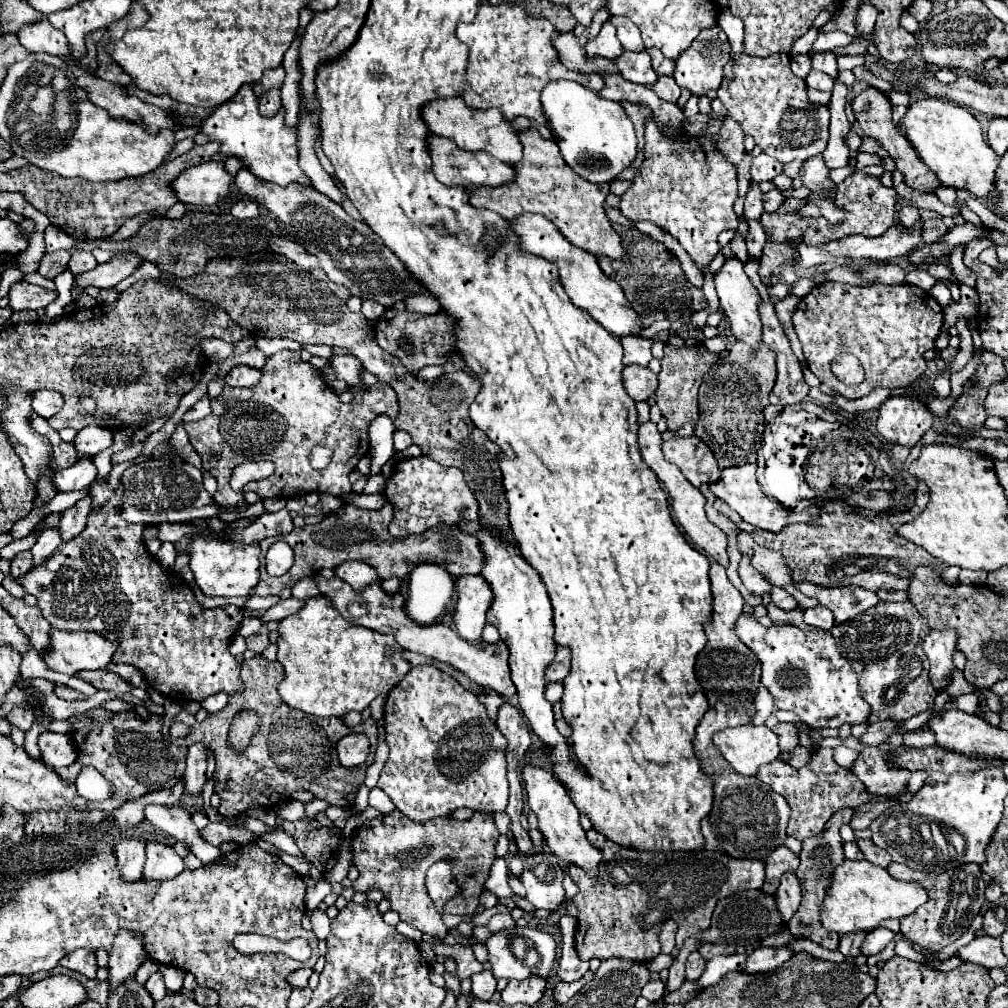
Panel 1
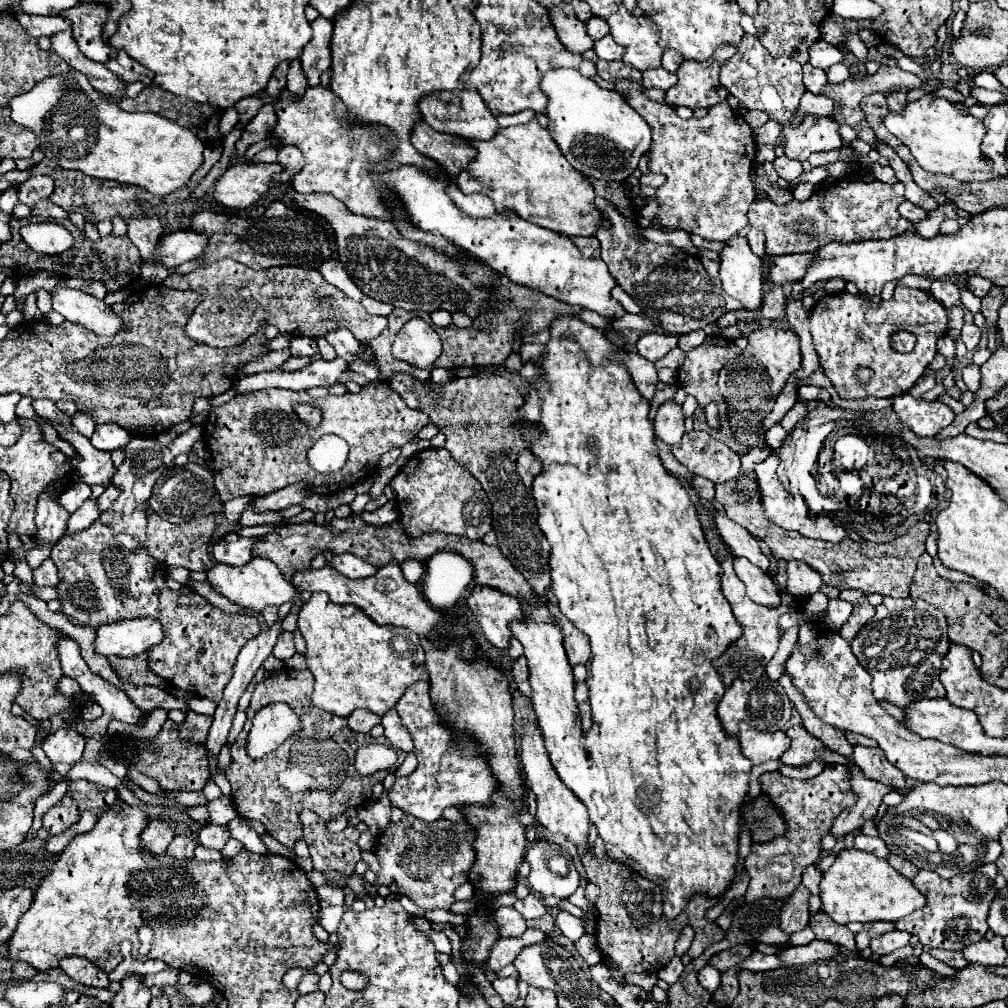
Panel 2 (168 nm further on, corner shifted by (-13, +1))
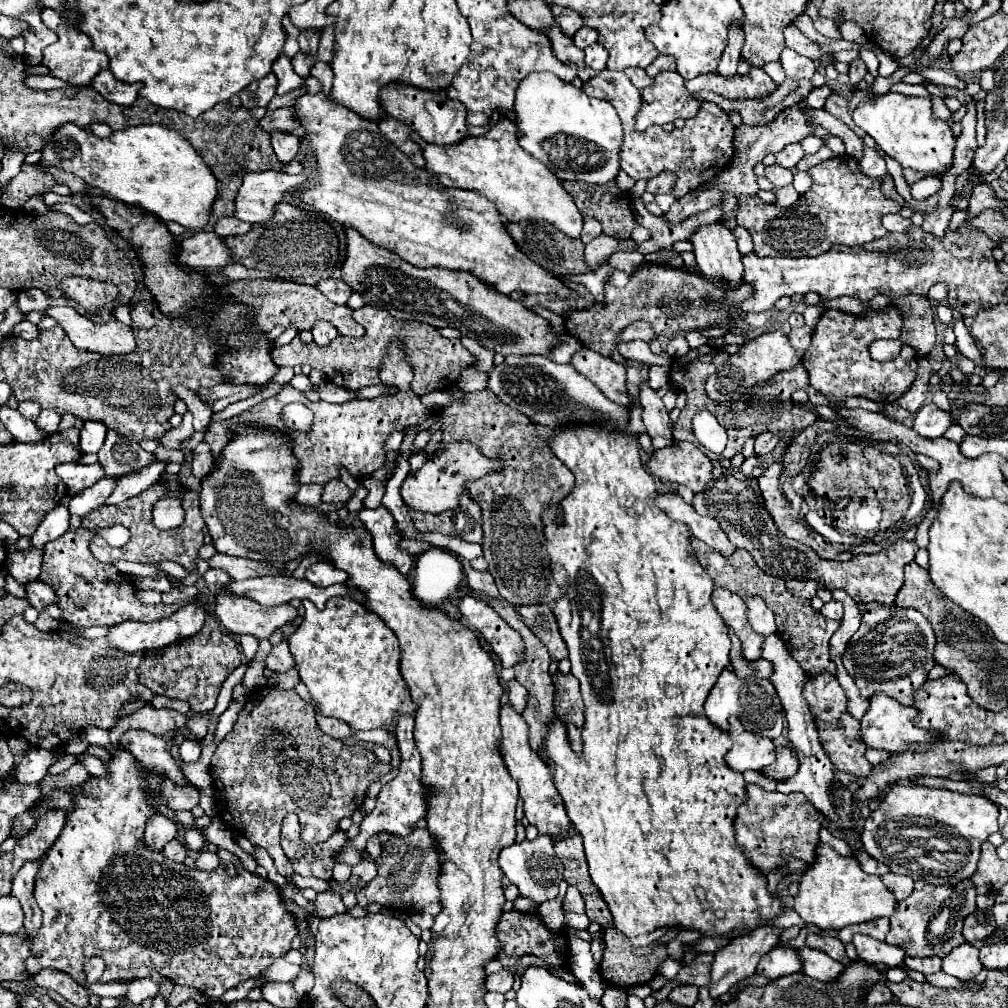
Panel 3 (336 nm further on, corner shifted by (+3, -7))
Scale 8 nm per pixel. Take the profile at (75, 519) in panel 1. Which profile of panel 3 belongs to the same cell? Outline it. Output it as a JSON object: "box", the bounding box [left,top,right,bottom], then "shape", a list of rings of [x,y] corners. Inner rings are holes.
{"box":[108,460,166,504],"shape":[[[156,460],[140,472],[130,472],[130,474],[124,474],[124,478],[118,478],[116,490],[112,490],[112,494],[108,496],[108,504],[120,504],[120,502],[140,494],[142,490],[146,490],[150,484],[156,484],[160,480],[160,476],[164,474],[164,466],[166,466],[166,462]]]}

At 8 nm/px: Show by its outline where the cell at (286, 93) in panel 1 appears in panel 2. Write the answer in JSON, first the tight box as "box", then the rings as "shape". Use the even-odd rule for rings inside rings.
{"box":[300,16,332,86],"shape":[[[318,16],[312,22],[314,36],[304,46],[304,52],[300,56],[302,68],[308,78],[308,86],[318,86],[320,84],[320,74],[326,72],[332,64],[332,52],[330,52],[330,40],[332,40],[332,20]]]}

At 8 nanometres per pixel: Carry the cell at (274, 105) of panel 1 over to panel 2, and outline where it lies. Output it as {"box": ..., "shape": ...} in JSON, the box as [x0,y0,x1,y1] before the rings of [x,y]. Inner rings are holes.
{"box":[286,58,308,94],"shape":[[[294,58],[290,62],[290,70],[288,70],[288,86],[286,86],[292,94],[304,94],[304,90],[308,88],[308,80],[306,80],[306,74],[300,66],[300,58]]]}

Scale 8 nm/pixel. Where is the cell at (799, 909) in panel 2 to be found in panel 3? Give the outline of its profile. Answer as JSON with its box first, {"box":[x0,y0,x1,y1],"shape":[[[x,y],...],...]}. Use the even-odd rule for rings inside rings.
{"box":[710,928,782,998],"shape":[[[756,928],[744,936],[734,938],[730,944],[718,948],[714,952],[712,964],[712,982],[710,994],[712,998],[722,996],[728,988],[748,976],[754,974],[760,958],[778,946],[782,936],[782,928]]]}

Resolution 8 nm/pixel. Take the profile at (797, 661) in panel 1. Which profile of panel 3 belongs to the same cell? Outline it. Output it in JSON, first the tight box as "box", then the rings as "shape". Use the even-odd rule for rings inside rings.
{"box":[804,670,848,724],"shape":[[[828,670],[820,672],[816,676],[806,674],[804,698],[808,698],[812,716],[822,722],[840,724],[840,716],[844,712],[848,712],[844,688],[840,686],[836,674],[828,672]]]}

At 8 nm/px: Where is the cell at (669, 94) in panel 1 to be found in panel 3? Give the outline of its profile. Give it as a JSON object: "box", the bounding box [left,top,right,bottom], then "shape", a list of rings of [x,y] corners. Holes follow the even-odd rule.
{"box":[624,68,652,90],"shape":[[[626,68],[624,74],[630,78],[630,82],[632,82],[638,90],[644,90],[644,88],[652,86],[652,78],[650,78],[642,68]]]}

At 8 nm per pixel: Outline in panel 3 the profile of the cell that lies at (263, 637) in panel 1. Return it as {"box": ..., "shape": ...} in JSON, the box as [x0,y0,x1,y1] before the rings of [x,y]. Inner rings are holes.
{"box":[266,640,294,672],"shape":[[[282,640],[280,644],[272,646],[268,658],[266,658],[266,668],[274,670],[274,672],[288,672],[290,668],[294,668],[294,658],[288,650],[288,642]]]}

